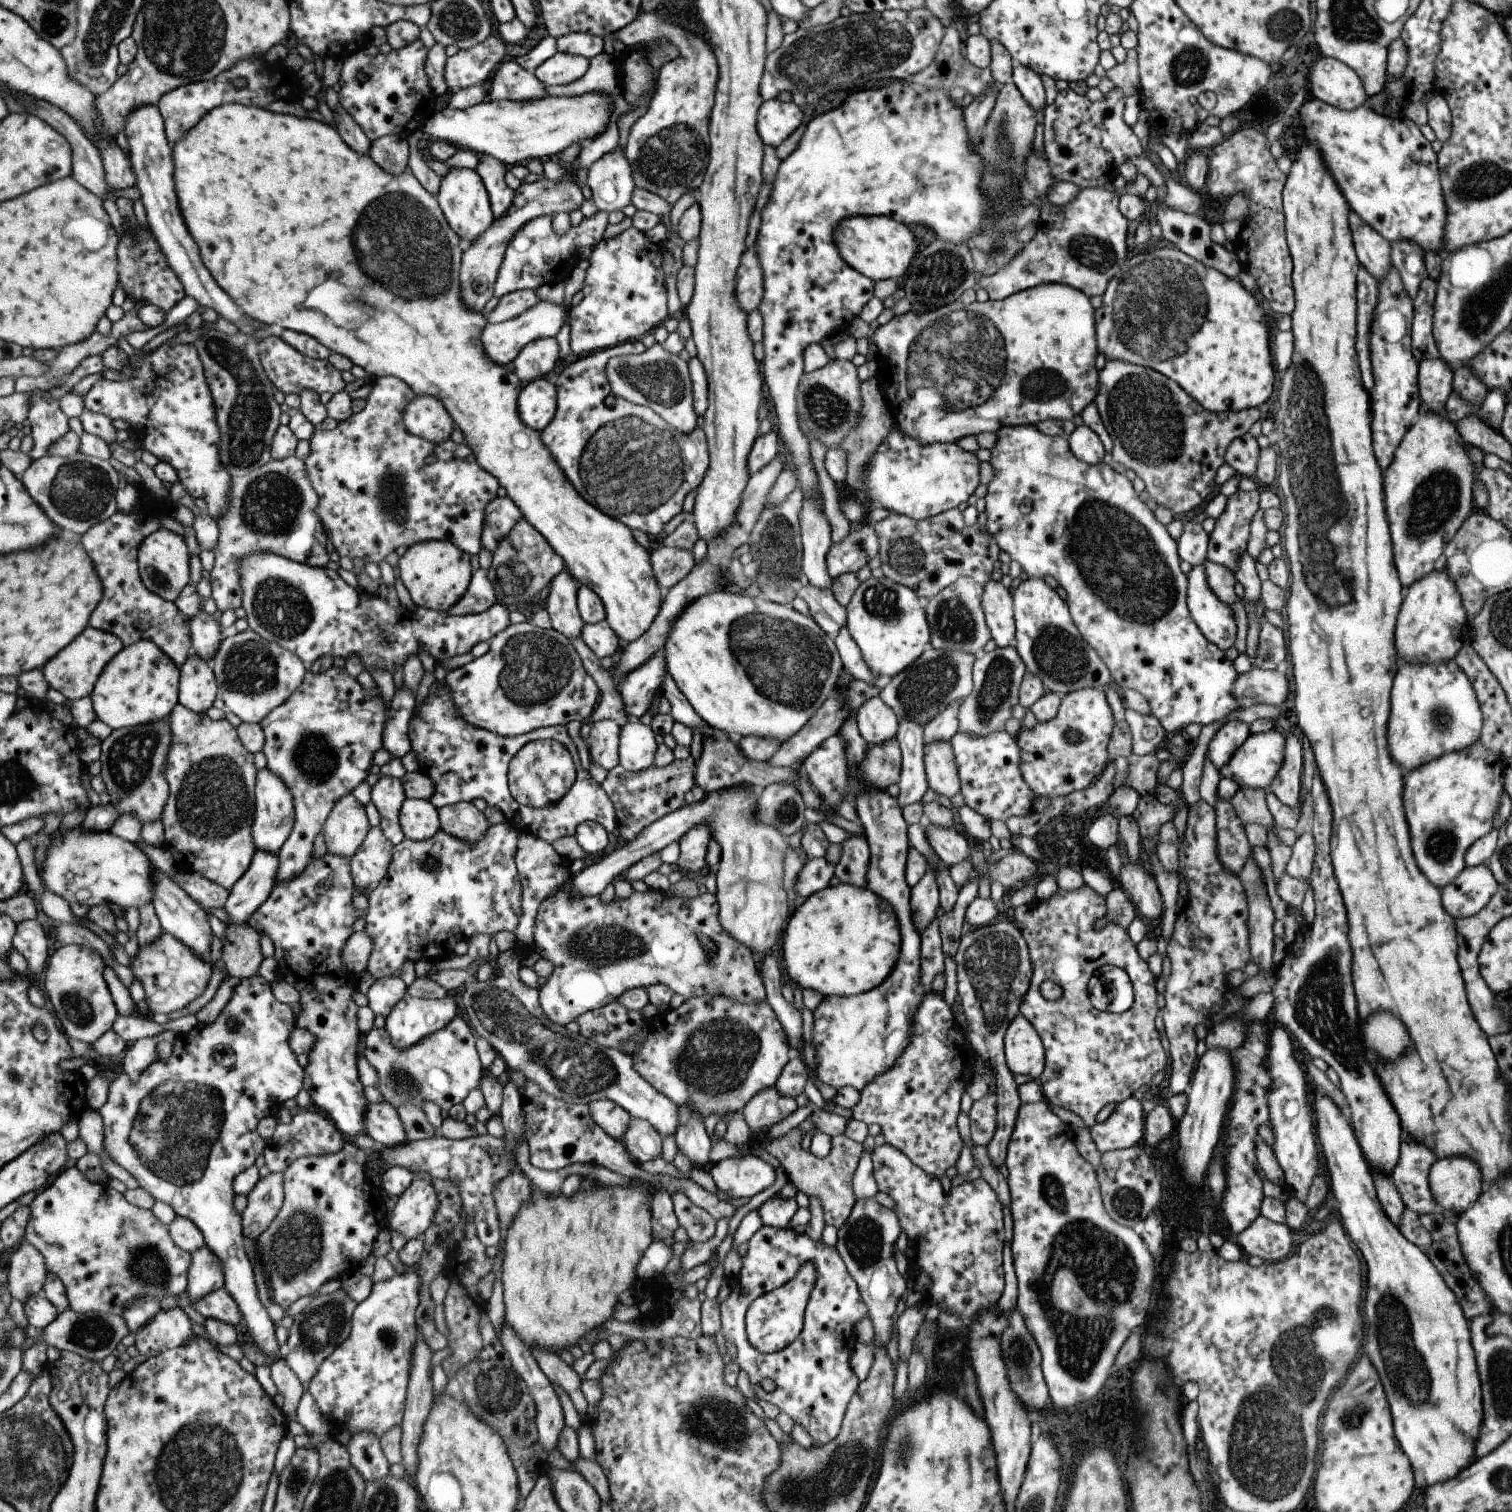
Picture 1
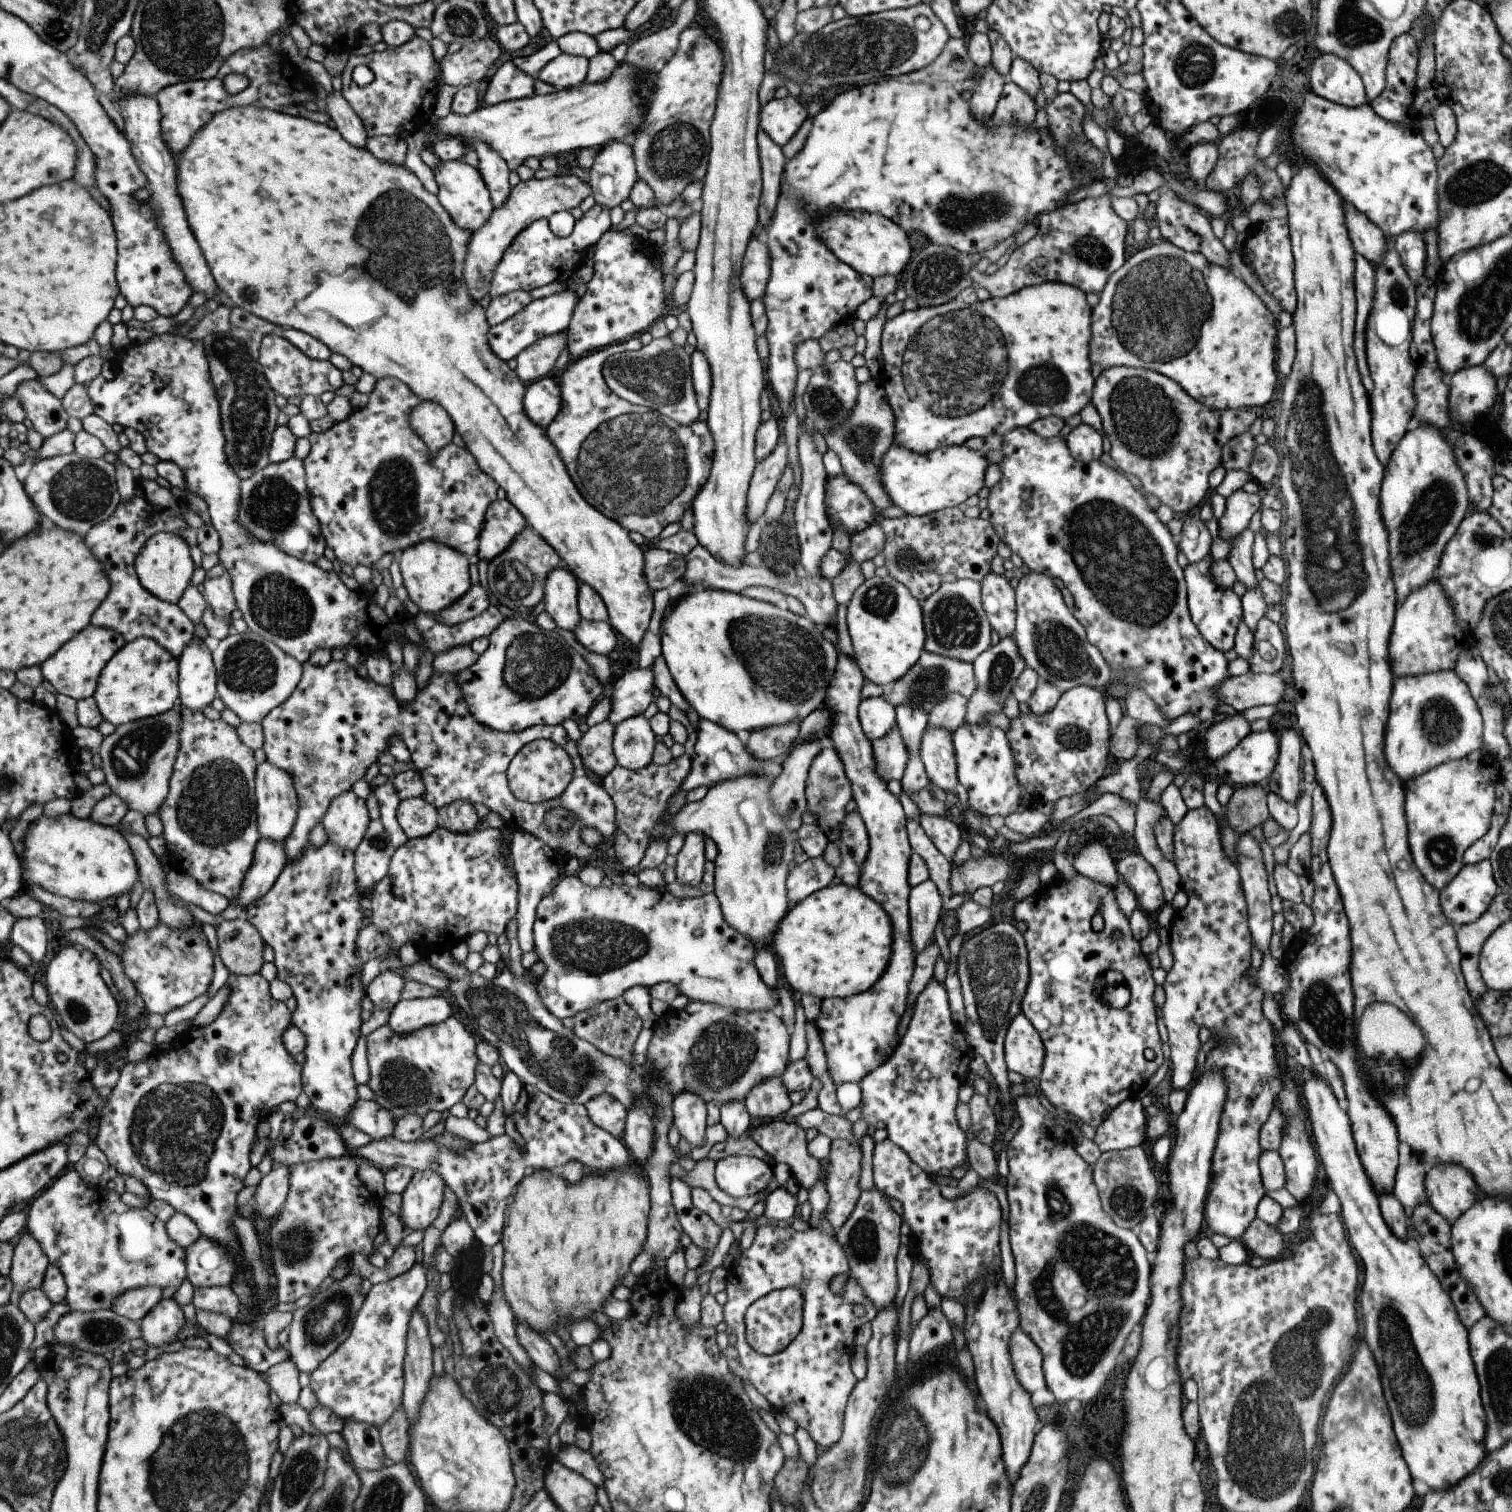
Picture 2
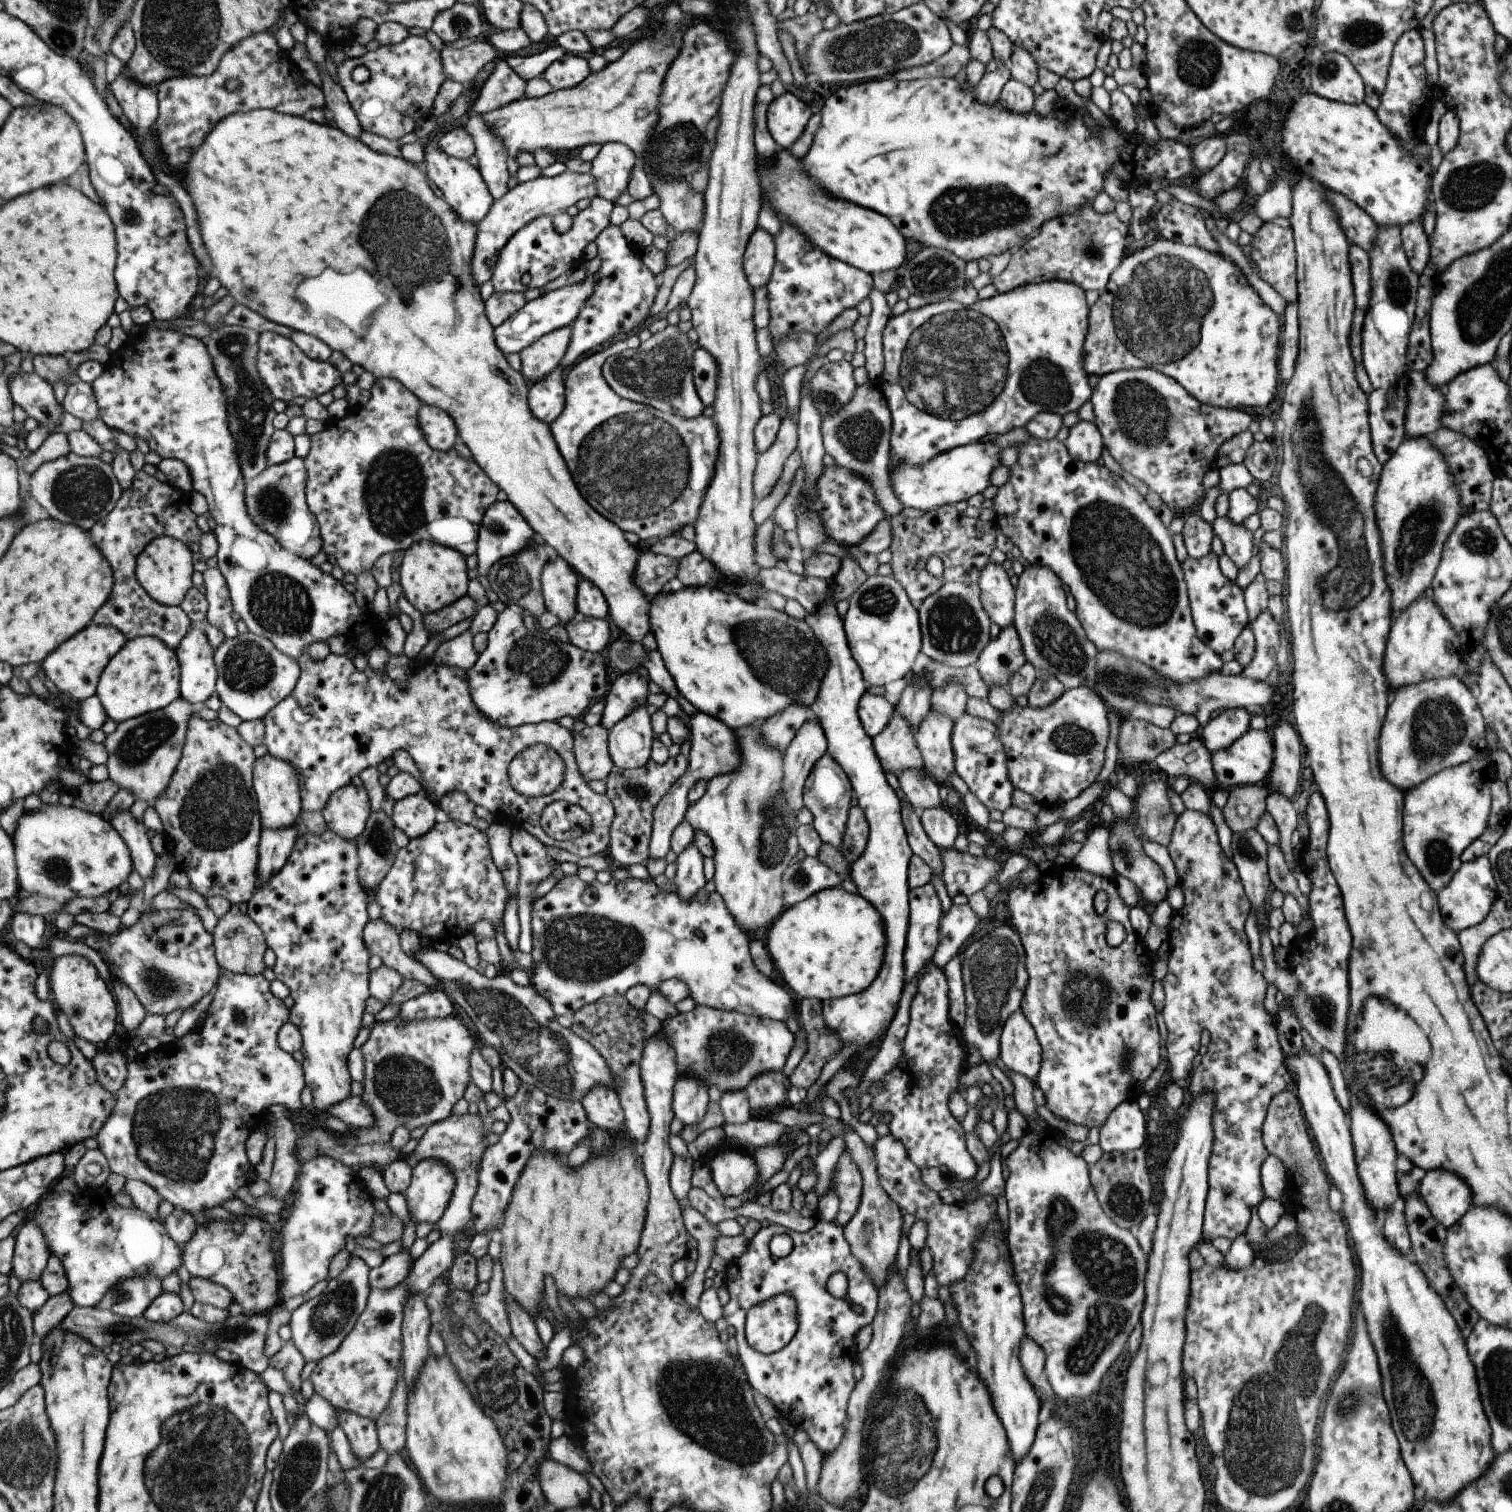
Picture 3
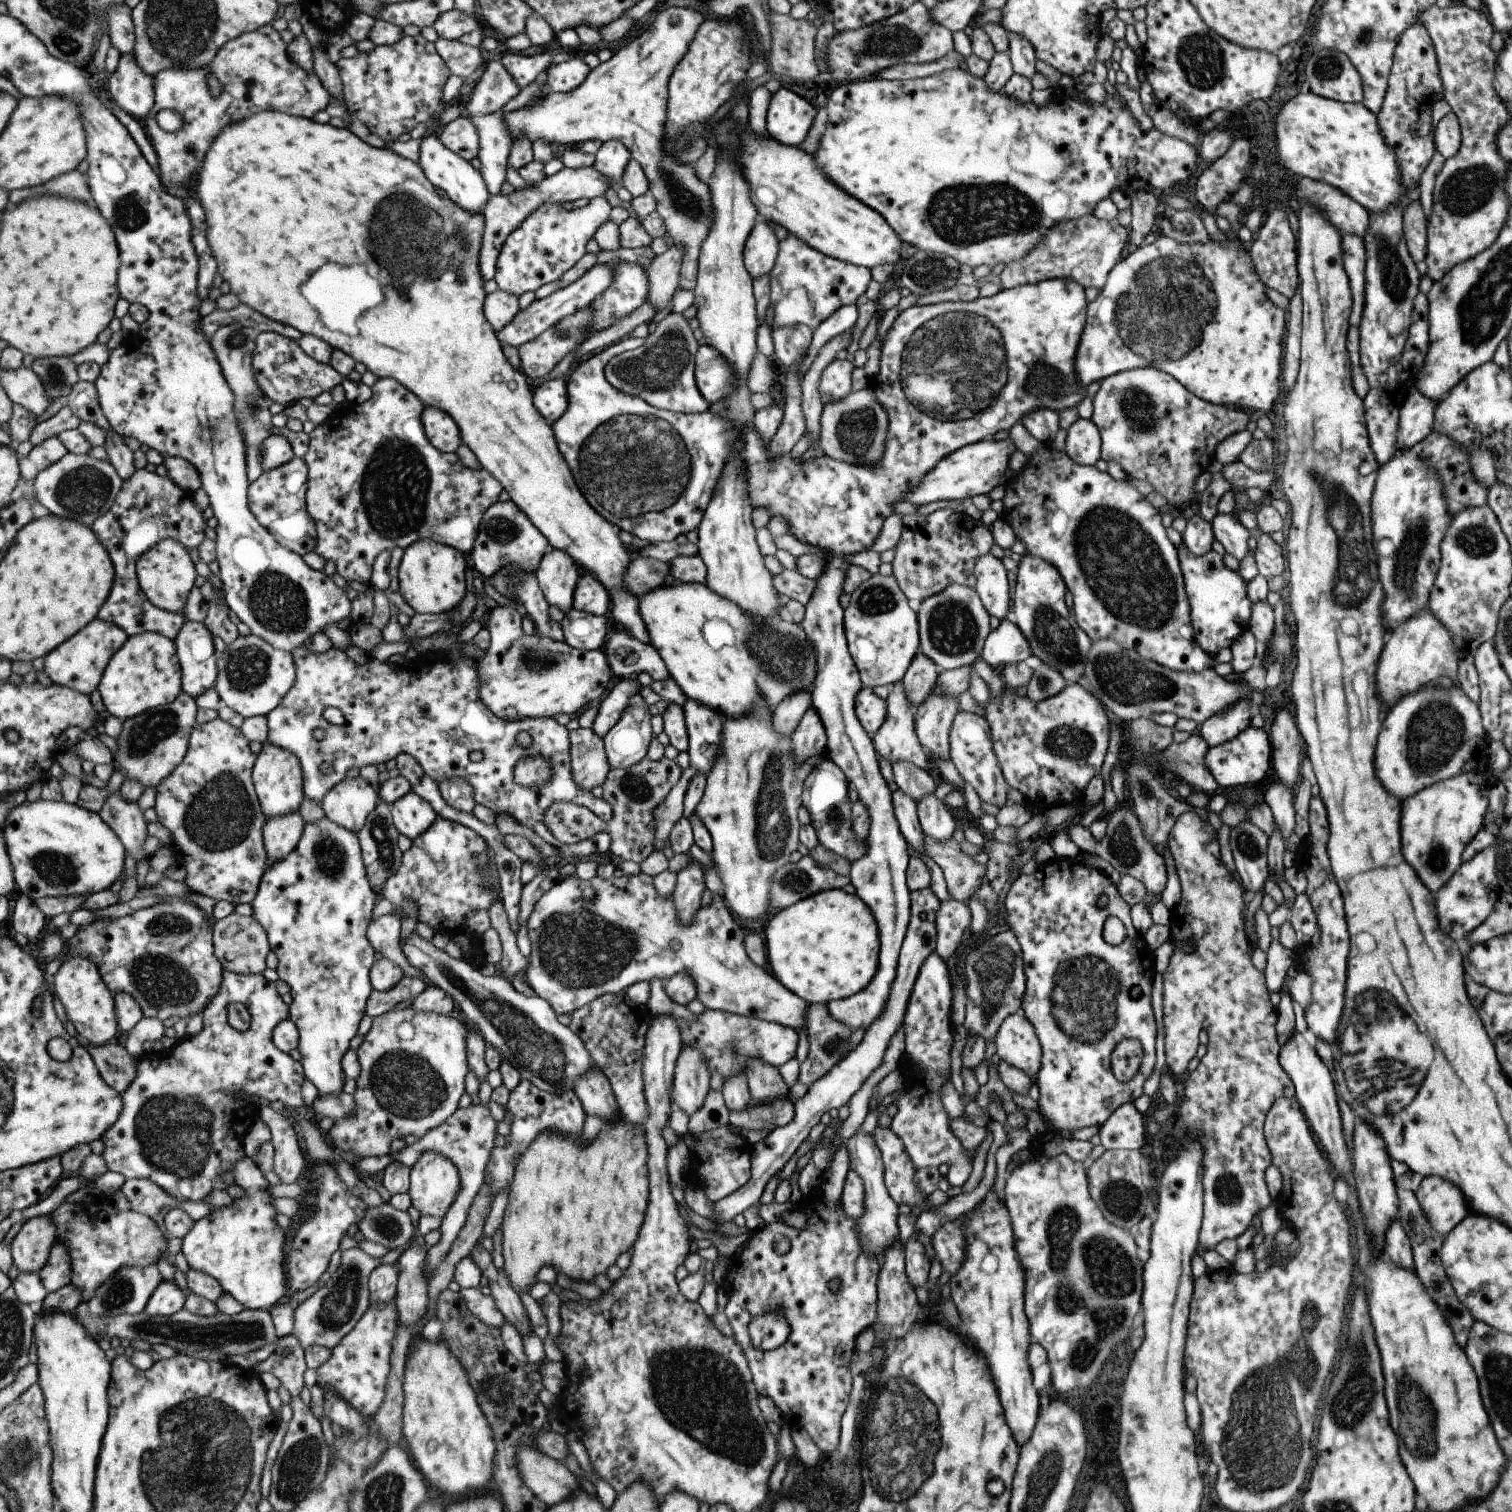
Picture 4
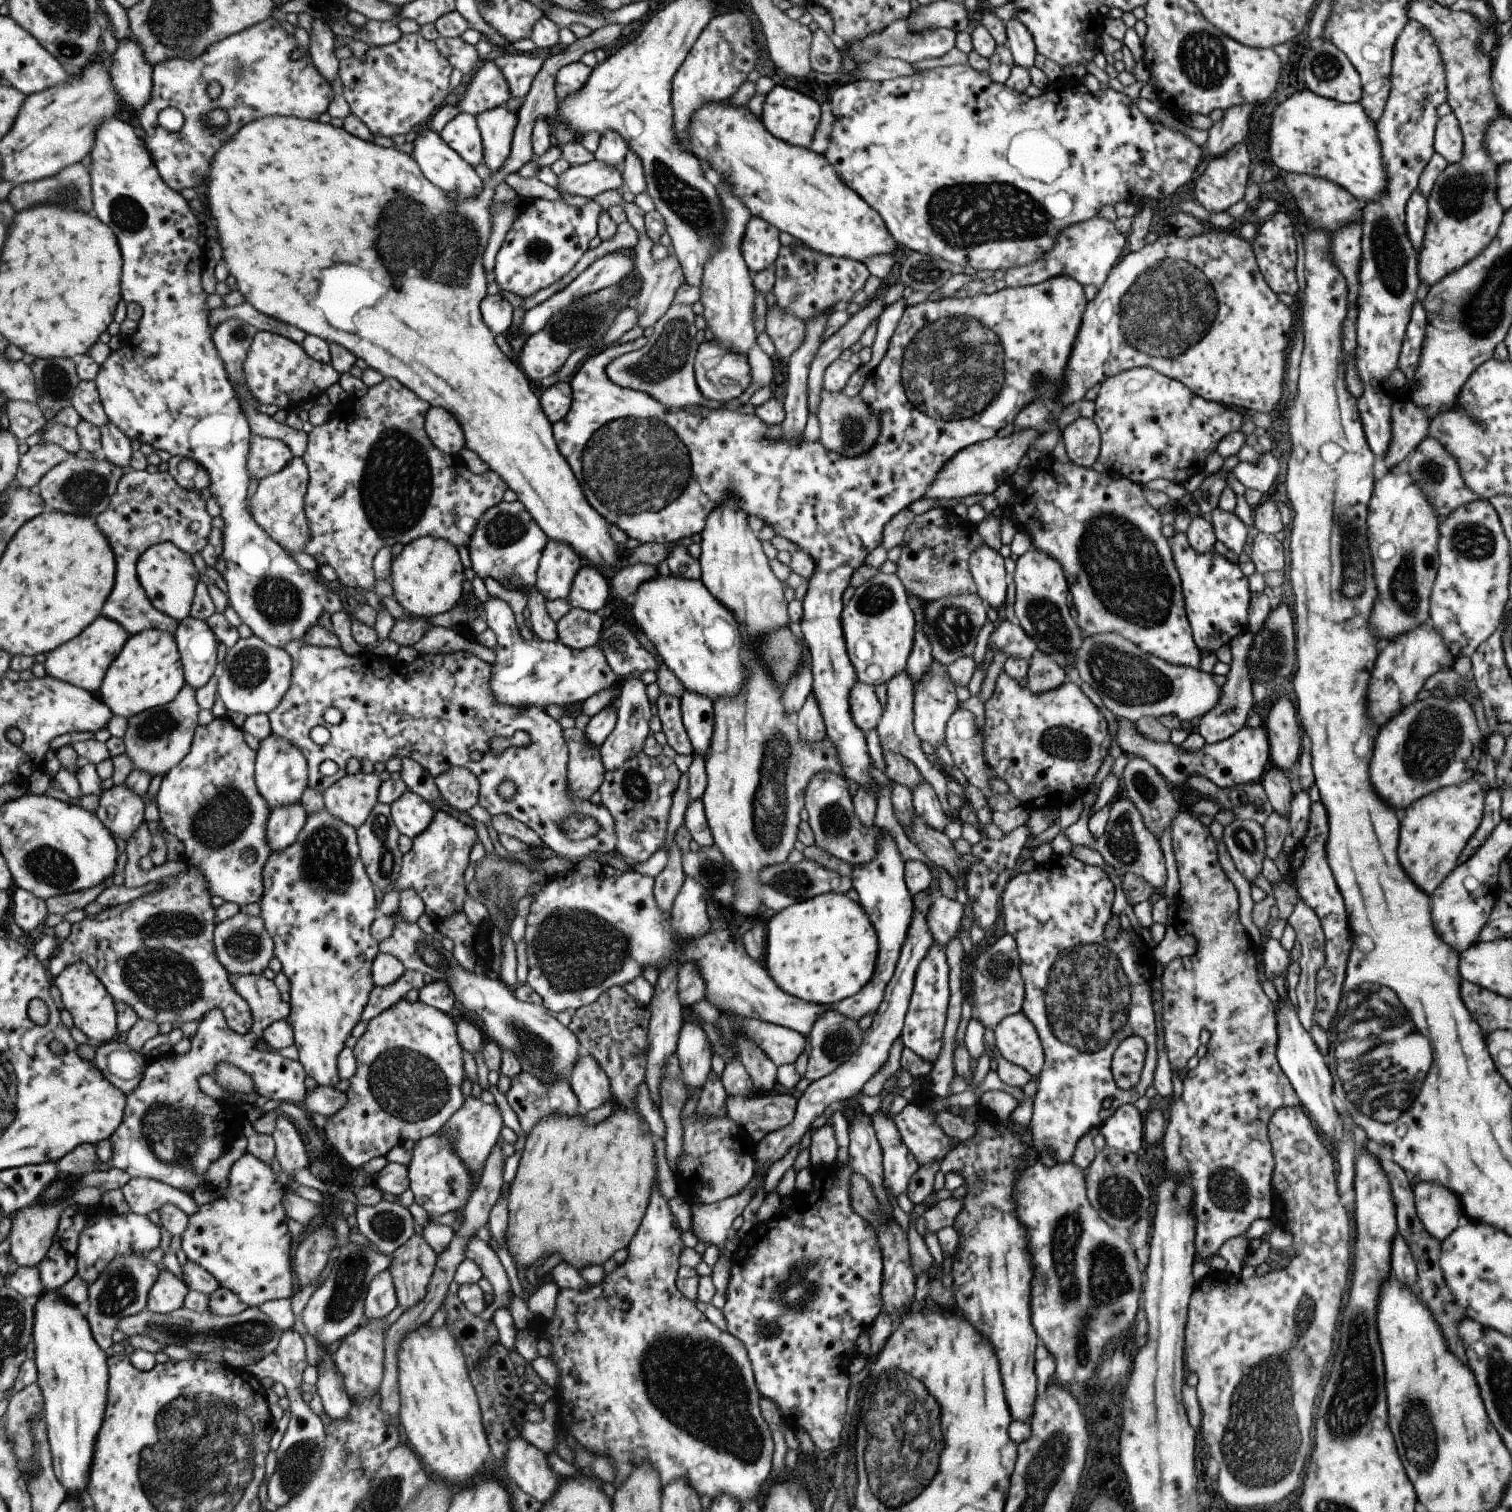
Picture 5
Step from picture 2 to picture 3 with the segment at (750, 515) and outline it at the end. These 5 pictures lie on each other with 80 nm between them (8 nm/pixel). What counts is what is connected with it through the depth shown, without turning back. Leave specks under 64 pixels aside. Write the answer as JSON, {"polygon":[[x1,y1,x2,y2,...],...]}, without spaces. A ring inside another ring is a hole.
{"polygon":[[786,415,780,421,769,448,757,454,752,476,752,493,755,499,765,498,777,482,785,459,796,448,797,427,796,420]]}

